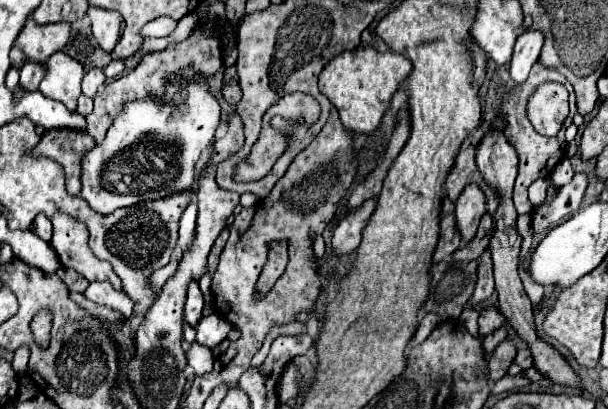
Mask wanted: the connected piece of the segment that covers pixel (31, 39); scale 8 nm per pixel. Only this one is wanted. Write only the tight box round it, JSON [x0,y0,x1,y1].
[16,18,70,64]

